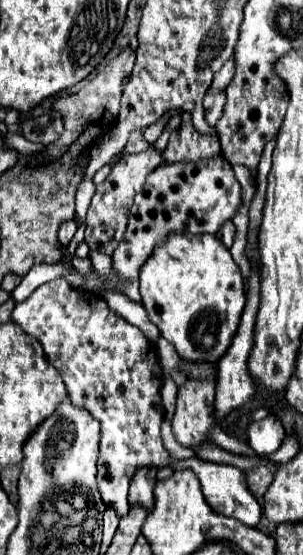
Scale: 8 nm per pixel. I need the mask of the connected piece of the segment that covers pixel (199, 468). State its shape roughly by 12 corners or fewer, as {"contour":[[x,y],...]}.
{"contour":[[200,459],[172,463],[192,469],[206,503],[248,527],[262,507],[238,467]]}

